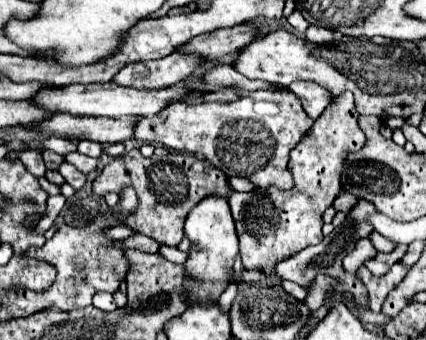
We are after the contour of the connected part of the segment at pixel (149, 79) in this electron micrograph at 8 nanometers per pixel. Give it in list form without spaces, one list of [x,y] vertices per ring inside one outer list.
[[[171,53],[163,59],[125,65],[125,69],[121,69],[111,83],[131,89],[163,89],[165,85],[175,85],[183,81],[201,63],[203,59],[197,55]]]

